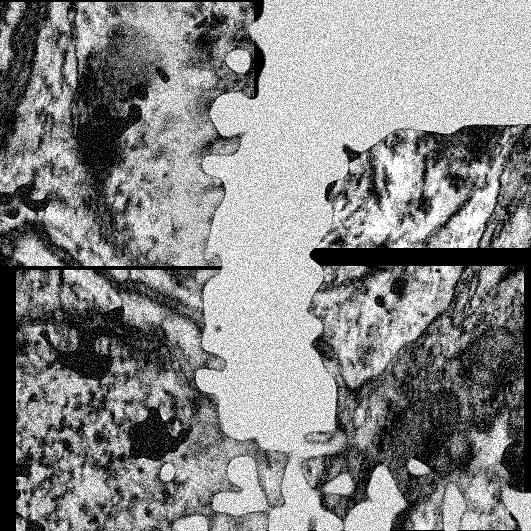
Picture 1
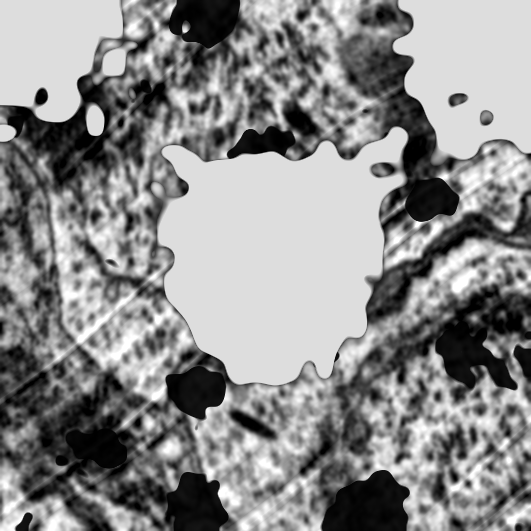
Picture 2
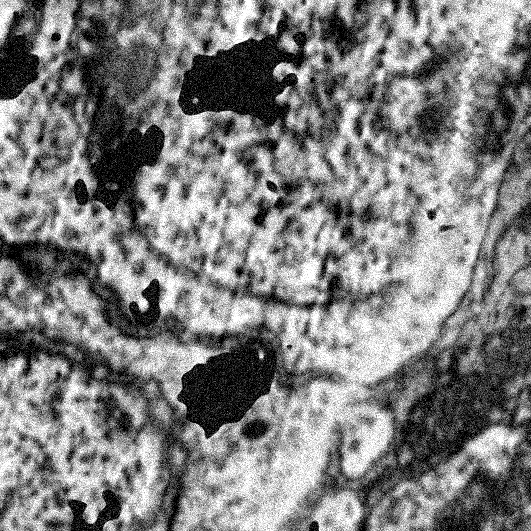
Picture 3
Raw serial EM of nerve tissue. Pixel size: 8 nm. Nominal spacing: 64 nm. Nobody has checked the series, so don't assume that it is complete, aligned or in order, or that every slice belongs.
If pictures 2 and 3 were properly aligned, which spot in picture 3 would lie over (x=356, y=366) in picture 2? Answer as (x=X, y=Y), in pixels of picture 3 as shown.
(x=168, y=367)

